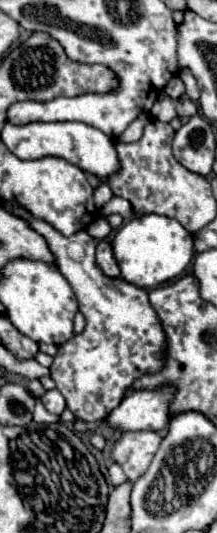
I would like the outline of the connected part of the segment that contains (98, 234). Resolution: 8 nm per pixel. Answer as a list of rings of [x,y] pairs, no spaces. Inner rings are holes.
[[[96,218],[88,228],[86,228],[86,232],[92,236],[92,238],[96,238],[96,240],[102,240],[102,238],[106,238],[108,234],[110,234],[110,224],[104,220],[104,218]]]

